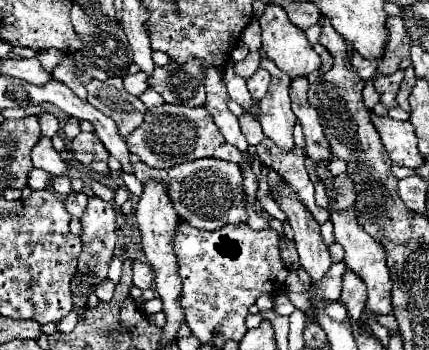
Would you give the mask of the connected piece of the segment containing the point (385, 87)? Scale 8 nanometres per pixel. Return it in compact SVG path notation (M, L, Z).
M396 71L392 75L386 75L386 77L380 77L374 81L374 87L376 91L380 93L380 101L384 107L396 107L396 93L398 93L398 87L400 87L400 81L404 77L404 71Z

